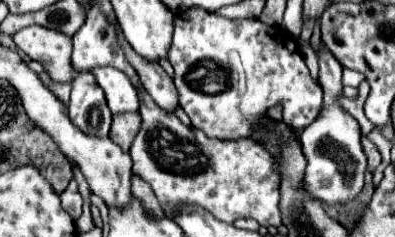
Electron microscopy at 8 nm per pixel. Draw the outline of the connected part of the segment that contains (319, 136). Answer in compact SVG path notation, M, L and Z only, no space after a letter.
M322 44L318 50L320 60L320 86L324 90L324 106L318 118L306 126L300 134L300 144L308 160L308 168L304 174L304 188L320 198L324 204L344 204L354 198L362 190L364 172L366 172L366 156L360 146L360 126L358 122L336 102L336 96L342 92L340 76L342 64L330 54L330 50Z

